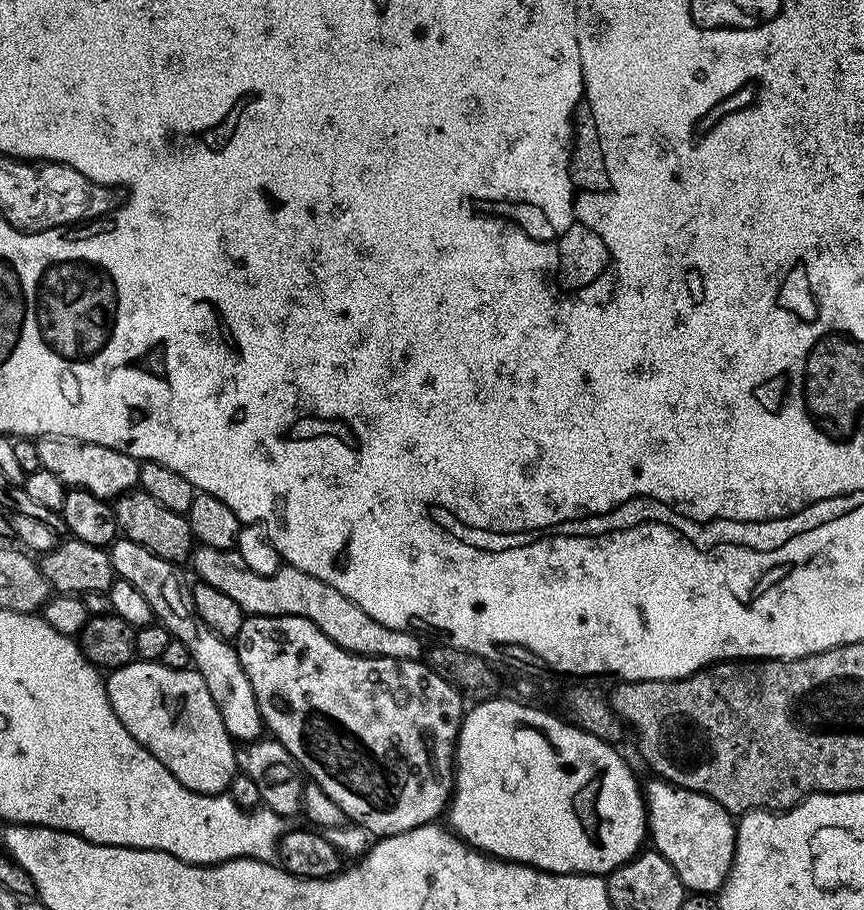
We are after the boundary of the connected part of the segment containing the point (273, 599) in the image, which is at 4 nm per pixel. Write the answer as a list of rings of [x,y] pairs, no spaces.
[[[203,546],[193,551],[191,564],[203,583],[234,598],[234,602],[238,602],[238,606],[242,606],[248,616],[301,616],[314,622],[314,626],[318,626],[318,630],[322,630],[322,634],[326,634],[330,642],[342,646],[342,650],[353,652],[355,656],[389,656],[395,660],[415,660],[421,655],[421,637],[417,633],[394,630],[390,626],[382,626],[382,622],[374,622],[374,618],[370,618],[370,614],[366,614],[362,606],[350,602],[346,594],[338,594],[334,586],[326,586],[326,582],[297,568],[282,566],[269,576],[254,574],[254,570],[244,566],[235,550],[214,550]]]

